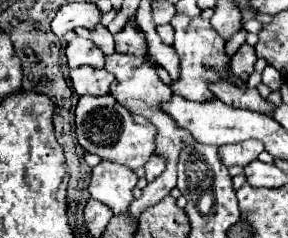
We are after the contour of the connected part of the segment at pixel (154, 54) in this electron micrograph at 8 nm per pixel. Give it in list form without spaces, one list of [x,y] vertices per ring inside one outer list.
[[[152,36],[148,38],[148,58],[162,64],[172,80],[178,78],[178,58],[174,46],[166,46],[158,36]]]

